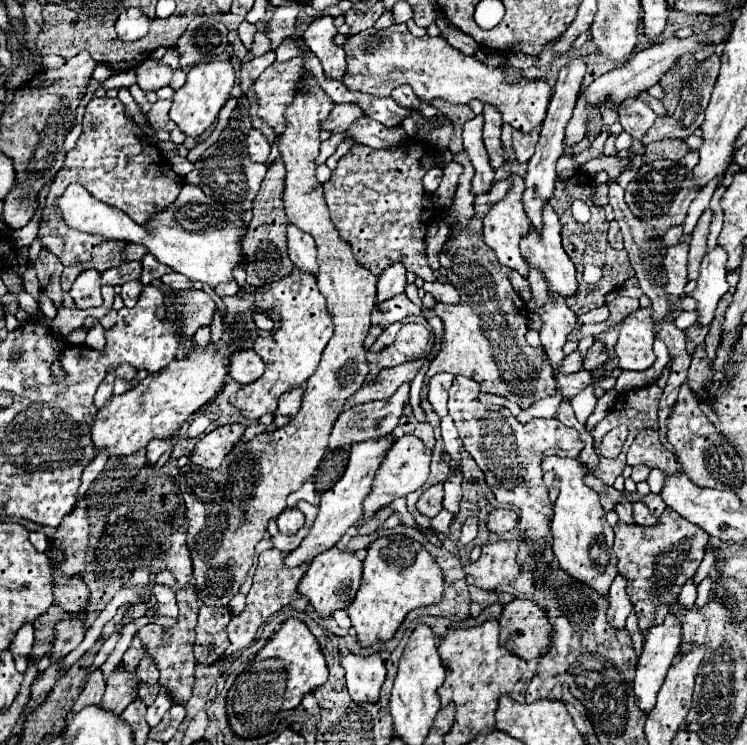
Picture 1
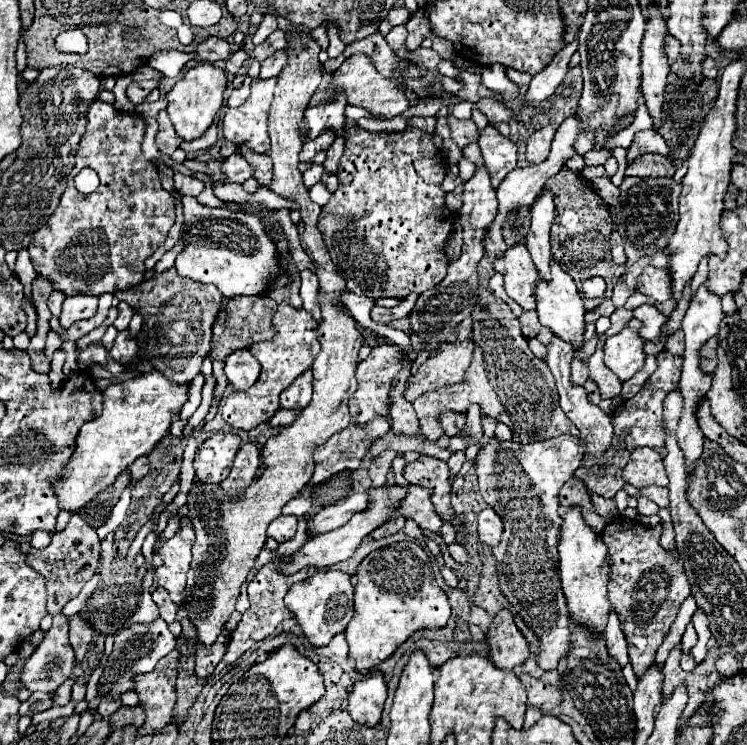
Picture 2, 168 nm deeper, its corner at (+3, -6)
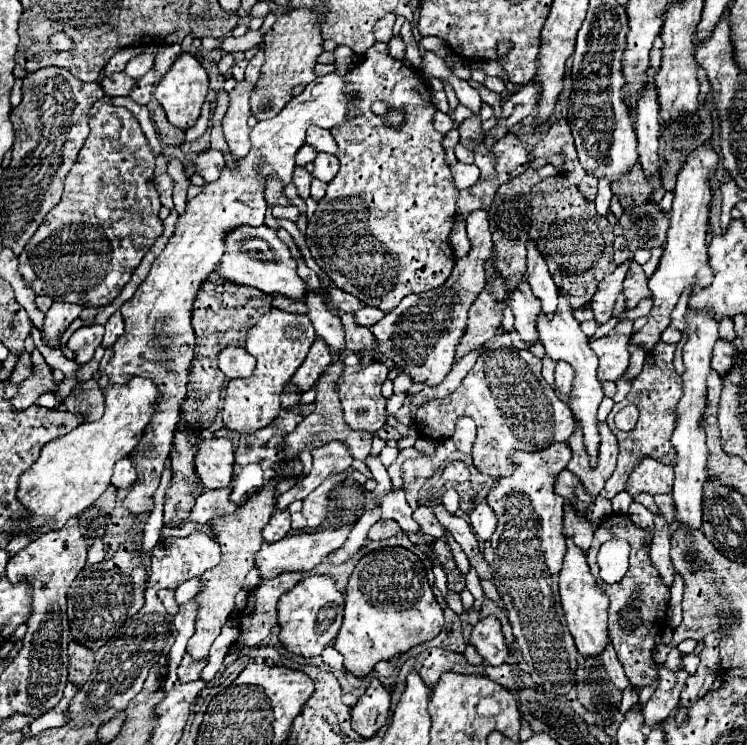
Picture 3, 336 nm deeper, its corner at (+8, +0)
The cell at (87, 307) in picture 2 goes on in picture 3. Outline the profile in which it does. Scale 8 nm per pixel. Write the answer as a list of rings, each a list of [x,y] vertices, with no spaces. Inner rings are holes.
[[[53,302],[53,306],[47,310],[43,334],[47,334],[47,340],[51,346],[59,348],[59,336],[69,328],[69,324],[81,316],[81,312],[87,306],[81,304],[69,304],[69,302]]]

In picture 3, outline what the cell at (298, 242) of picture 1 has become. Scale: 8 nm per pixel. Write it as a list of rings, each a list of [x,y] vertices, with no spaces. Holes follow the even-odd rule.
[[[313,290],[307,292],[305,304],[307,304],[307,308],[309,308],[307,316],[309,316],[309,320],[313,322],[313,328],[315,328],[317,336],[323,338],[333,352],[345,350],[345,330],[343,330],[341,320],[339,320],[337,316],[333,316],[333,314],[325,308],[323,300],[321,300],[319,296],[315,296]]]

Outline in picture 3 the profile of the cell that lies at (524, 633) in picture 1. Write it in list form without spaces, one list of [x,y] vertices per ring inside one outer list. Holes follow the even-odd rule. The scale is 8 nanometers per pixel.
[[[487,616],[479,620],[471,632],[469,642],[477,648],[483,660],[487,660],[491,666],[499,666],[509,658],[509,648],[505,644],[503,628],[497,616]]]

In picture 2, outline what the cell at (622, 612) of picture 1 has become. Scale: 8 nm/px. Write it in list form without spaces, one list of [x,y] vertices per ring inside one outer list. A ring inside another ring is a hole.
[[[614,610],[610,612],[610,618],[608,618],[608,626],[606,626],[604,638],[606,638],[608,654],[610,654],[610,656],[624,668],[624,666],[628,664],[626,638],[624,638],[624,634],[622,634],[622,628],[620,628],[620,622],[618,622],[618,616],[616,616]]]

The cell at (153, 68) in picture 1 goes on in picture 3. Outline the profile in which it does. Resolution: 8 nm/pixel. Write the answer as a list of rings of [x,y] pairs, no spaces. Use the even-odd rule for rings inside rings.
[[[119,72],[119,74],[113,74],[109,78],[103,78],[103,90],[107,96],[129,96],[131,88],[135,86],[135,80],[129,78],[127,74]]]

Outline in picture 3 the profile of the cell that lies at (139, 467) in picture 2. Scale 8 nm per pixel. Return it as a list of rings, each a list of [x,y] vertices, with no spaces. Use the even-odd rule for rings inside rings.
[[[119,460],[115,464],[115,472],[113,472],[113,478],[111,478],[111,484],[115,484],[117,488],[127,488],[135,482],[137,478],[137,472],[135,472],[135,466],[133,462],[129,460]]]

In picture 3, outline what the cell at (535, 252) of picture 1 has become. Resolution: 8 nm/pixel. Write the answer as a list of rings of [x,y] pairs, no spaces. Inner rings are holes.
[[[559,290],[559,306],[557,306],[555,314],[551,318],[547,318],[547,314],[541,312],[539,318],[537,318],[537,332],[539,332],[541,344],[545,346],[547,354],[553,360],[565,360],[565,362],[569,362],[573,366],[573,370],[575,370],[575,386],[571,390],[569,408],[571,408],[573,416],[583,426],[585,448],[587,448],[589,456],[597,458],[597,450],[599,450],[597,408],[599,408],[599,402],[603,398],[603,390],[601,390],[601,382],[597,378],[597,358],[595,358],[595,352],[589,346],[589,338],[581,330],[581,322],[573,316],[573,308],[571,308],[569,300],[571,300],[571,294],[567,294],[565,290]]]

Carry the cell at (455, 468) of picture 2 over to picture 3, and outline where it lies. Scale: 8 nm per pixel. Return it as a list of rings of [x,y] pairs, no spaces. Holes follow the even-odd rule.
[[[453,460],[453,462],[449,462],[449,464],[443,468],[441,476],[443,476],[443,480],[447,480],[447,482],[465,482],[465,480],[469,478],[469,470],[467,470],[467,466],[465,466],[463,460]]]

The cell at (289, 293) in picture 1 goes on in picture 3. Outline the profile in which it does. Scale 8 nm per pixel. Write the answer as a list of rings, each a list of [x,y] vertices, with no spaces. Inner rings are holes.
[[[271,308],[267,314],[263,314],[263,318],[249,330],[247,334],[247,344],[245,348],[249,350],[249,354],[253,354],[257,358],[257,368],[255,372],[245,378],[245,380],[231,380],[225,388],[225,404],[223,404],[223,424],[229,430],[235,430],[239,434],[251,434],[257,428],[267,426],[273,418],[277,418],[279,408],[281,408],[281,400],[279,394],[283,392],[285,384],[289,382],[289,378],[295,374],[295,370],[303,364],[311,344],[315,342],[315,330],[311,326],[311,320],[305,314],[287,314],[281,312],[277,308]]]

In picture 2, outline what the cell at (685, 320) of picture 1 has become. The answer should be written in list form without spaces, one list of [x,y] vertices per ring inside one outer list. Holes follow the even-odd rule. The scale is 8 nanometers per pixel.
[[[640,308],[640,310],[636,310],[636,318],[642,322],[640,336],[644,340],[653,340],[663,336],[661,328],[664,326],[664,322],[666,322],[664,314],[660,314],[654,308]]]

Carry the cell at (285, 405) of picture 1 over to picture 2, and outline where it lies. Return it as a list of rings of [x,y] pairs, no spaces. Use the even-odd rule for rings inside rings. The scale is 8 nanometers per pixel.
[[[312,370],[300,374],[300,378],[294,380],[294,384],[290,384],[282,396],[280,396],[280,408],[296,408],[302,410],[308,406],[312,396]]]

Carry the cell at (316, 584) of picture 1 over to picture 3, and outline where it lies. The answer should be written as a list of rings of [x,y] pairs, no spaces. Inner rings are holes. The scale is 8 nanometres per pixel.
[[[329,574],[323,576],[307,576],[301,582],[297,582],[291,590],[287,590],[279,598],[279,638],[281,644],[301,656],[319,656],[325,646],[329,646],[343,620],[343,604],[345,604],[345,594],[337,590],[335,580]]]

